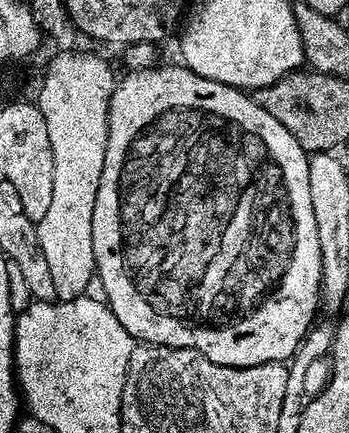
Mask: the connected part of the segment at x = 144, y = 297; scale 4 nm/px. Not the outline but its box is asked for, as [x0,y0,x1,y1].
[93,65,321,367]

